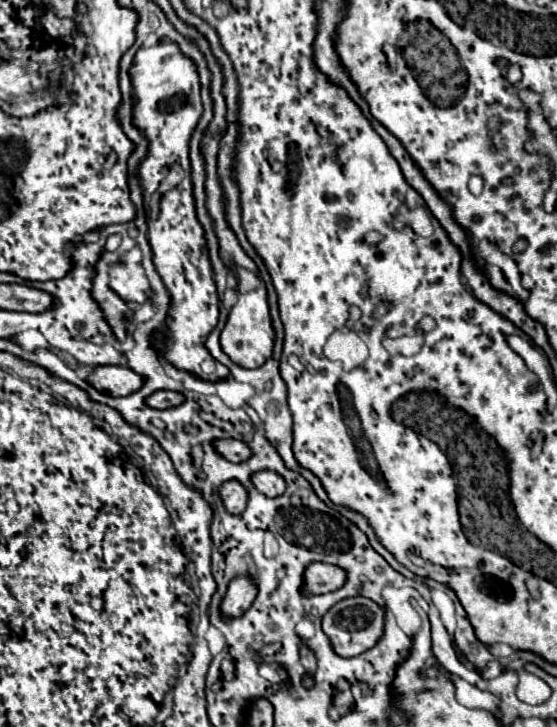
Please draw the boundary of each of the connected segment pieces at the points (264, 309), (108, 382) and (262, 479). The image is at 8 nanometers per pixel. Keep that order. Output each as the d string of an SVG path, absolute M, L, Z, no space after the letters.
M262 283L256 291L238 295L238 303L230 309L226 327L222 329L220 345L222 345L222 351L236 365L246 367L246 369L256 369L272 355L272 343L274 343L274 329L272 329L272 319L270 319L270 311L268 311L266 287Z
M96 367L86 381L110 397L124 397L142 387L142 377L126 367Z
M256 471L254 475L250 475L250 481L266 497L278 497L286 489L284 479L274 471Z

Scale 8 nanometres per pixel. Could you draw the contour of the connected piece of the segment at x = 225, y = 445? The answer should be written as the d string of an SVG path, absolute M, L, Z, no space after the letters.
M218 439L218 441L214 441L214 451L218 451L224 459L228 459L232 463L242 463L250 457L248 445L238 439Z

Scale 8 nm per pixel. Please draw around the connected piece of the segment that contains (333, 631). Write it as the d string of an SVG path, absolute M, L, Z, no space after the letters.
M350 597L338 601L330 611L322 617L322 631L332 643L334 653L340 657L356 657L366 649L374 647L384 631L384 609L366 597Z

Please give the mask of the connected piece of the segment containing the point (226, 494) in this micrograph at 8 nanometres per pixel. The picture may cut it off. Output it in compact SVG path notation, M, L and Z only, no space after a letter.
M238 481L222 483L220 497L222 497L222 503L224 503L226 511L232 513L232 515L240 515L246 509L248 493L246 493L246 489Z

